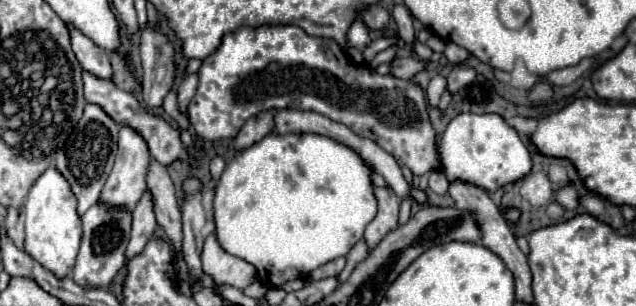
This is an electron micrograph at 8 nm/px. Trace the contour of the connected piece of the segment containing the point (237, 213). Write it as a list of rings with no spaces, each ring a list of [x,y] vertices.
[[[271,133],[237,153],[223,171],[213,201],[217,239],[227,253],[255,265],[259,279],[267,283],[267,287],[279,287],[287,281],[309,275],[317,267],[347,255],[363,237],[365,225],[377,211],[371,173],[373,169],[367,167],[351,147],[331,137],[315,133]]]

